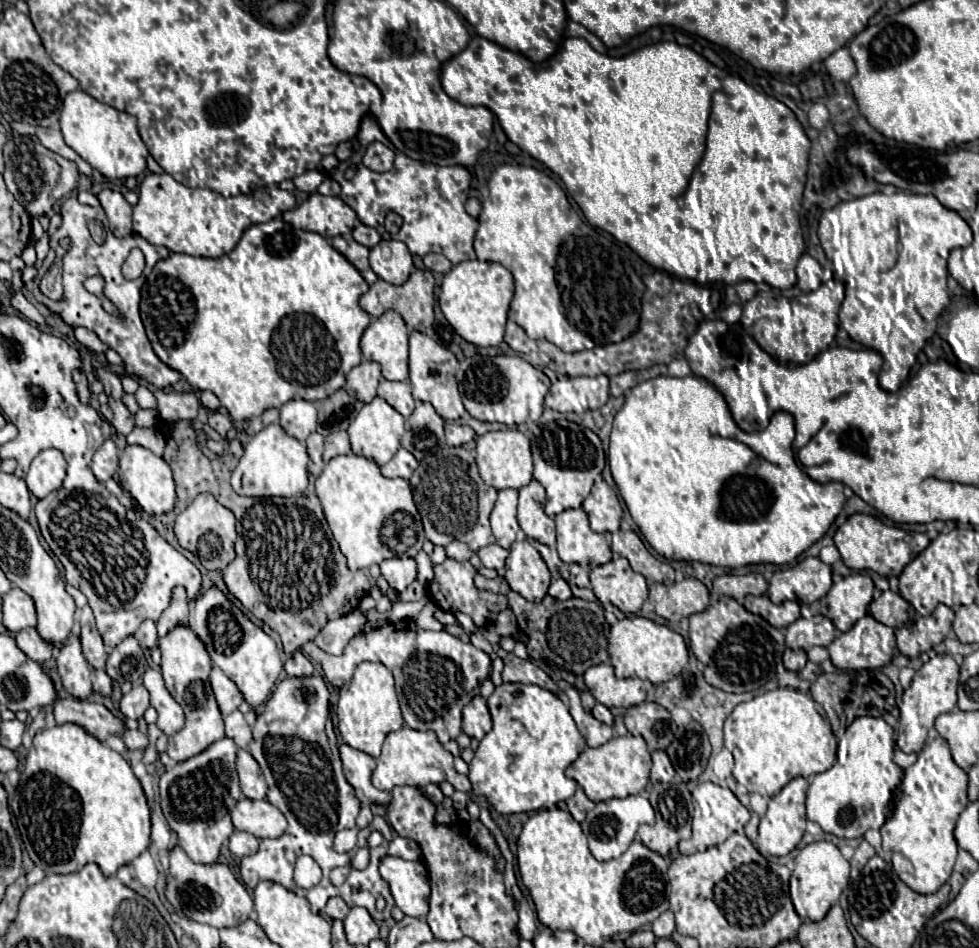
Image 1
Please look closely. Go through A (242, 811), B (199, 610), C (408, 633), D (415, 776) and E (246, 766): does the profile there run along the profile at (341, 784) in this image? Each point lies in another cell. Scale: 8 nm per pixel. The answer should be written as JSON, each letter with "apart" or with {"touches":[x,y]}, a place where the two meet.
{"A":{"touches":[284,818]},"B":{"touches":[270,693]},"C":{"touches":[323,678]},"D":"apart","E":{"touches":[260,770]}}

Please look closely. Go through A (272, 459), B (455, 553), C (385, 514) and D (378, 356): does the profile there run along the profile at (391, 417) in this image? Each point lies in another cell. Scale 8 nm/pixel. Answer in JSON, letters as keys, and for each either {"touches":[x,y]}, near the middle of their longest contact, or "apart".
{"A":"apart","B":"apart","C":{"touches":[367,459]},"D":"apart"}

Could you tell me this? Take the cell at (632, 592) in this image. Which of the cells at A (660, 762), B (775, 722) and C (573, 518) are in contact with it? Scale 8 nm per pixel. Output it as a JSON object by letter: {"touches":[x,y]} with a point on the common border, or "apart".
{"A":"apart","B":"apart","C":{"touches":[604,563]}}

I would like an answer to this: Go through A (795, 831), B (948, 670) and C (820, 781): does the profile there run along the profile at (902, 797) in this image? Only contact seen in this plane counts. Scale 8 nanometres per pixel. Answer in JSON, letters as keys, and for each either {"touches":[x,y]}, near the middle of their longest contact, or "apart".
{"A":"apart","B":{"touches":[923,746]},"C":{"touches":[891,800]}}

